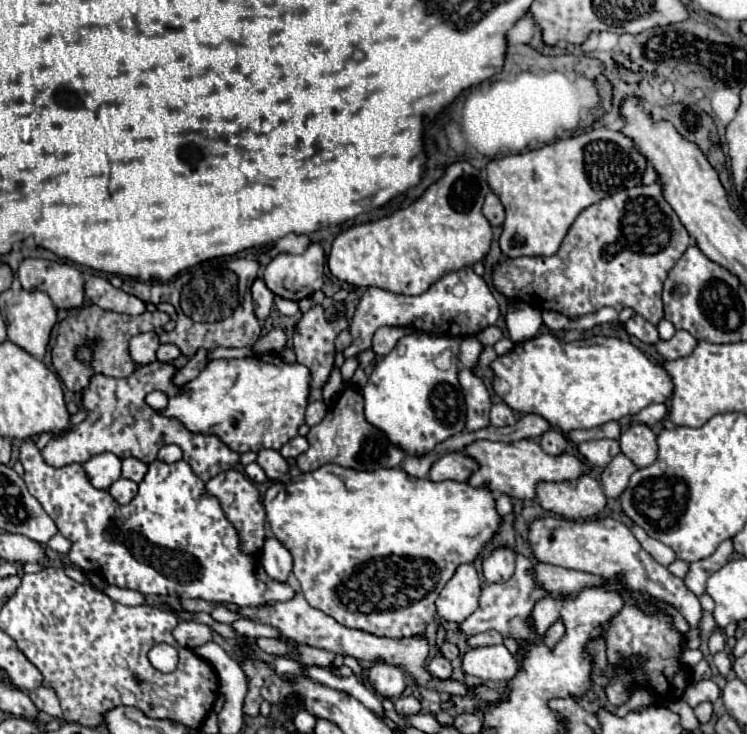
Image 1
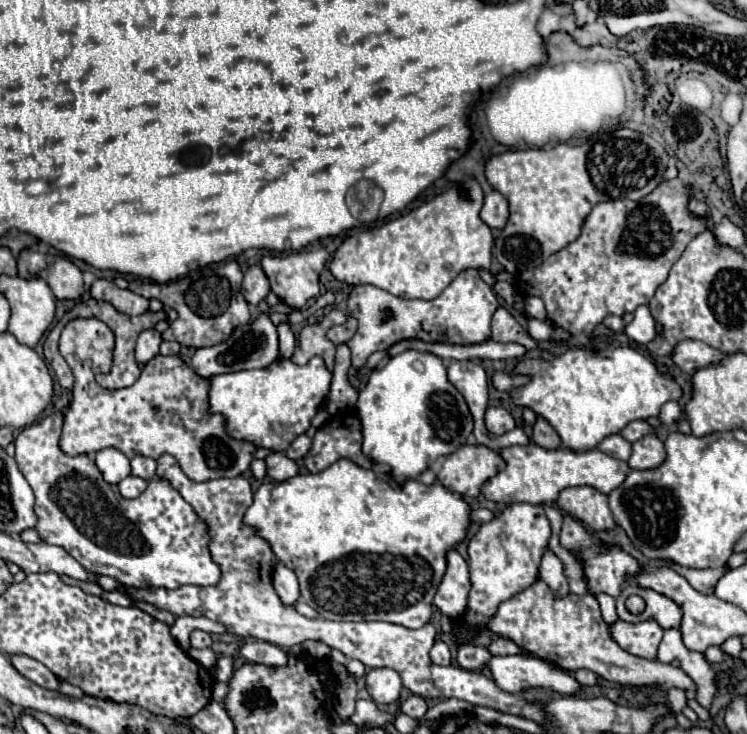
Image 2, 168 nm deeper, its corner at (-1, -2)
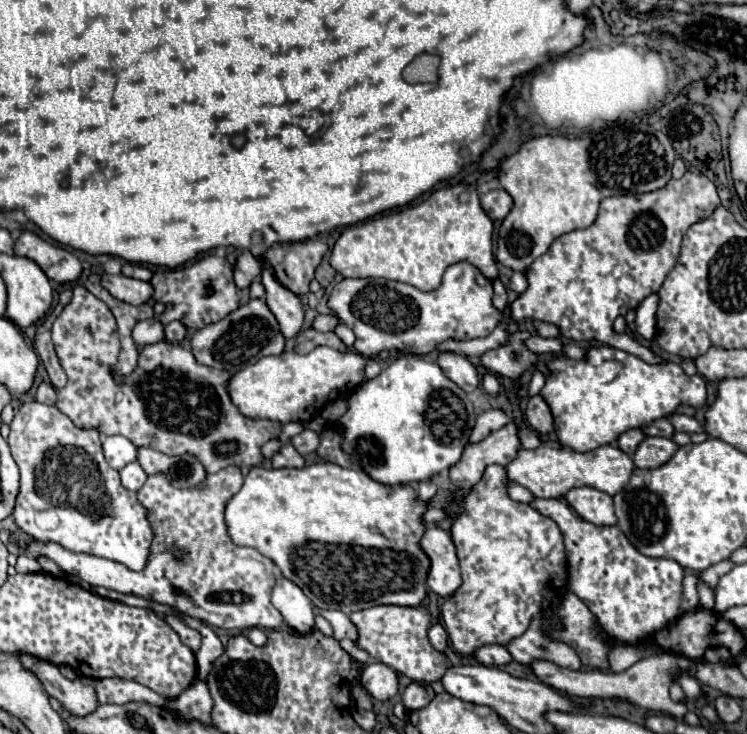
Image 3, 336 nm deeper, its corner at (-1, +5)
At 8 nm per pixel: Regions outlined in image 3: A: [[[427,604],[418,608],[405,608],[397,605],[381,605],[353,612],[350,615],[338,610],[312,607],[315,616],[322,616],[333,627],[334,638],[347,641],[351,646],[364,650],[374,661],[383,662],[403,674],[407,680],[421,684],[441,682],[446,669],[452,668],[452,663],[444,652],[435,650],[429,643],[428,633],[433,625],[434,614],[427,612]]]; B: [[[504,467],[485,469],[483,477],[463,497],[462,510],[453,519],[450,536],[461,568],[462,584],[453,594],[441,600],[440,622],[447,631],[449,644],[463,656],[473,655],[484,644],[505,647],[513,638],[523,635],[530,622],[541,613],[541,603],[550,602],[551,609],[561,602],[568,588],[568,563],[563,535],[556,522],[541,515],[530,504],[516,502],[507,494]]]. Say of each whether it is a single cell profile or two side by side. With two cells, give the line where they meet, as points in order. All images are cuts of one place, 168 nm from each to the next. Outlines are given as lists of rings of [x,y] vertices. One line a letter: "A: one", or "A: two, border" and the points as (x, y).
A: two, border (348, 615), (348, 619), (356, 629), (355, 639), (349, 642)
B: one

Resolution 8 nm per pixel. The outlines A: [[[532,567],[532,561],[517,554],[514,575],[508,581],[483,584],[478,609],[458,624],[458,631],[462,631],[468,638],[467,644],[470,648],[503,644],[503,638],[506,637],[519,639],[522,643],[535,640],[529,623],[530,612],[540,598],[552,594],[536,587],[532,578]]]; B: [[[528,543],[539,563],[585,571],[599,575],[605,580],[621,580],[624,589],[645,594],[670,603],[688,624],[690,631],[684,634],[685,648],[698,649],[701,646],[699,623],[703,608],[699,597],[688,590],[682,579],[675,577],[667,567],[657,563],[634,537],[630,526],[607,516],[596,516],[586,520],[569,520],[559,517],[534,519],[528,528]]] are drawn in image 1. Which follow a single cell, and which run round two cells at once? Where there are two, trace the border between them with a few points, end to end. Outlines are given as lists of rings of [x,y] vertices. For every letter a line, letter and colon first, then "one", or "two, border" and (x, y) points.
A: two, border (503, 637), (496, 630), (491, 629), (472, 634), (469, 638)
B: one

